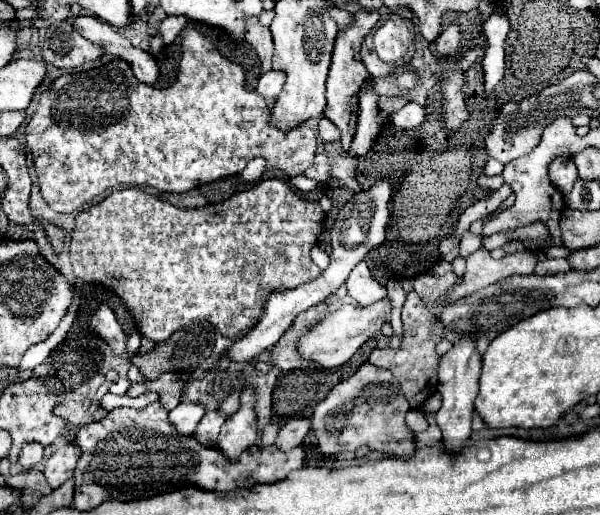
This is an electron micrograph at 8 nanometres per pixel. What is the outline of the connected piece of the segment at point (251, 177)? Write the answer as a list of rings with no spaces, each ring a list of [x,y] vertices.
[[[253,158],[253,160],[247,164],[247,168],[243,170],[241,182],[257,182],[257,180],[261,180],[263,172],[265,172],[265,158]]]

